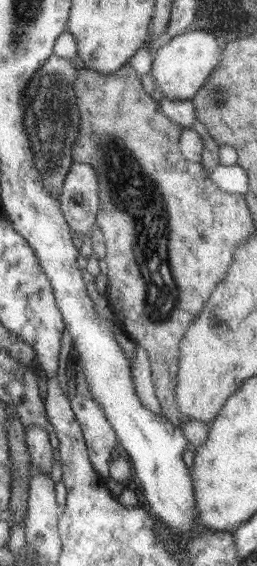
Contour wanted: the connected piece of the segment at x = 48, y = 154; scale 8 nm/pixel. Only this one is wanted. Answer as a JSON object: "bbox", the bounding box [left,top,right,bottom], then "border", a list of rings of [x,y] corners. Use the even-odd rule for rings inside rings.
{"bbox":[21,55,80,200],"border":[[[51,55],[35,76],[31,76],[25,92],[21,96],[21,103],[25,107],[25,126],[31,136],[31,144],[35,146],[33,154],[34,165],[38,169],[46,192],[56,200],[61,195],[62,184],[69,173],[71,162],[71,146],[75,142],[75,134],[79,140],[78,128],[80,115],[76,106],[73,83],[77,79],[77,69],[71,60]]]}

